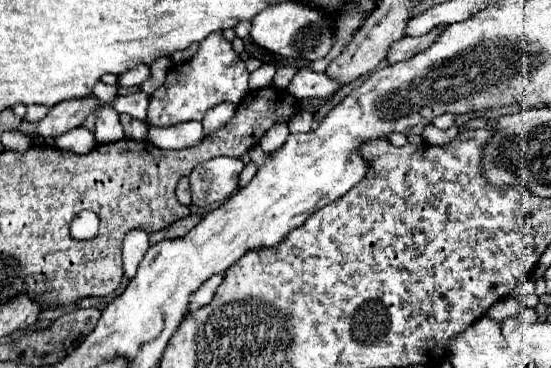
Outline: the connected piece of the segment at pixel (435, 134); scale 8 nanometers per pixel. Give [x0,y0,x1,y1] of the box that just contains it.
[422,124,458,144]

